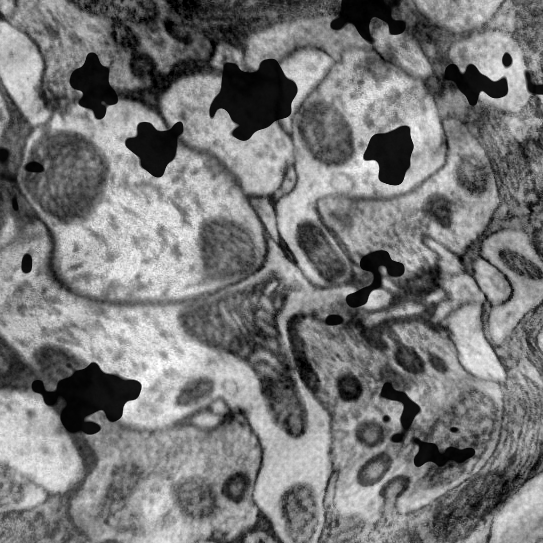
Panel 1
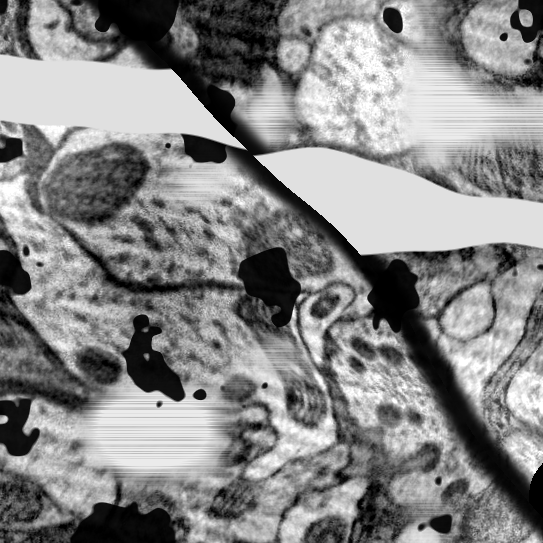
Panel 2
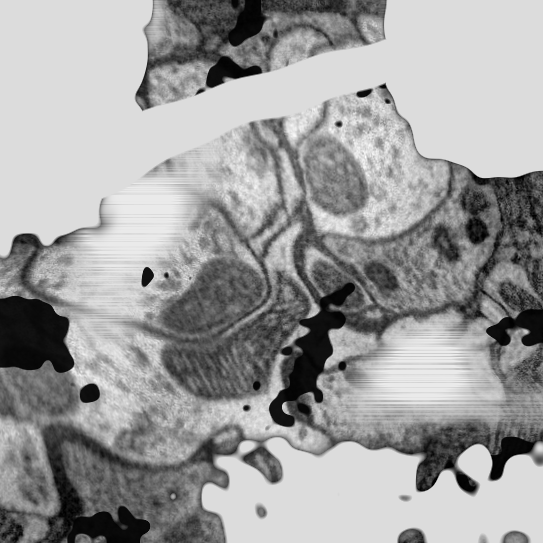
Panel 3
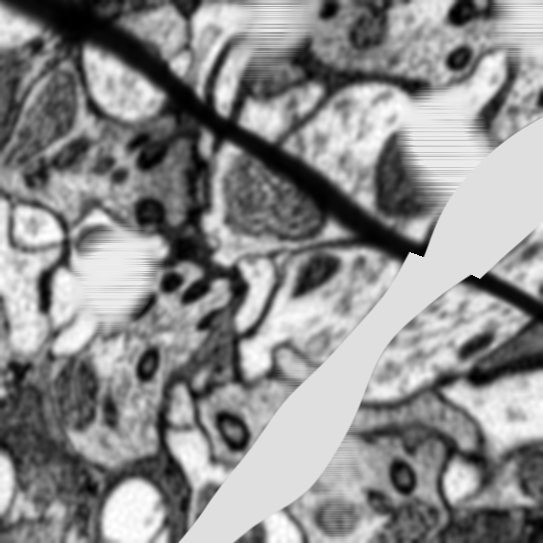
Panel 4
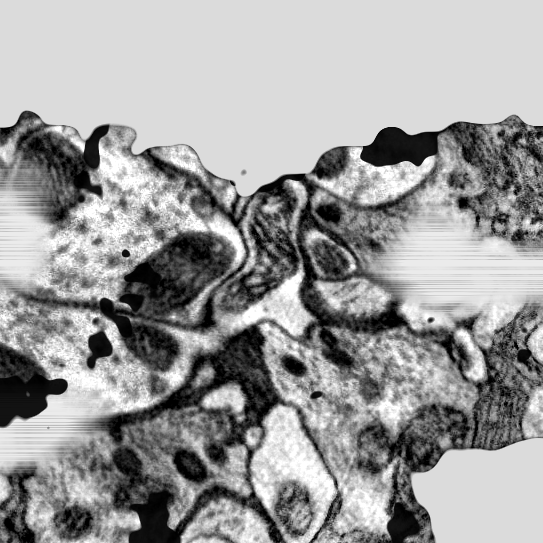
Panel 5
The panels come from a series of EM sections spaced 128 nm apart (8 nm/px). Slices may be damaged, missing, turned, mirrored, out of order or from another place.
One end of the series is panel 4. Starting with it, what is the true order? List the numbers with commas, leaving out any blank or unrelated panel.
4, 2, 1, 3, 5

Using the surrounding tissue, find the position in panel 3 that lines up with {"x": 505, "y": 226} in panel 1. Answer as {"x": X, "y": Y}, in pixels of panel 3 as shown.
{"x": 515, "y": 255}

